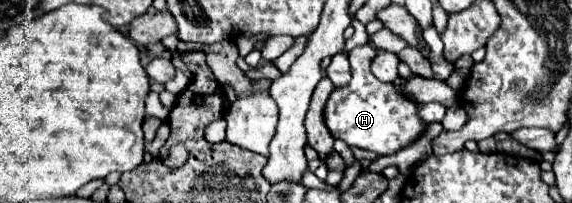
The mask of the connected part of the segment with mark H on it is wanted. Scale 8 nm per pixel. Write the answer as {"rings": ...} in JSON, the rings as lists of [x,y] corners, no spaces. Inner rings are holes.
{"rings":[[[369,43],[349,51],[353,77],[347,87],[335,89],[329,97],[325,107],[325,125],[335,139],[341,139],[351,147],[367,149],[377,155],[393,155],[417,141],[425,133],[427,123],[419,117],[421,103],[407,99],[393,87],[393,83],[383,83],[371,73],[373,57],[375,49]]]}

